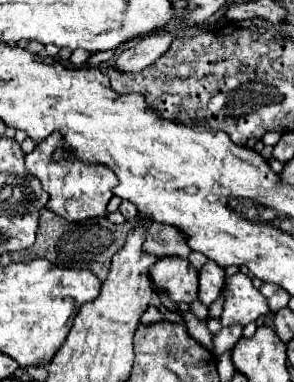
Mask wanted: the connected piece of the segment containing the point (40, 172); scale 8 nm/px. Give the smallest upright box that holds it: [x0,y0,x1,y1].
[26,134,118,222]

